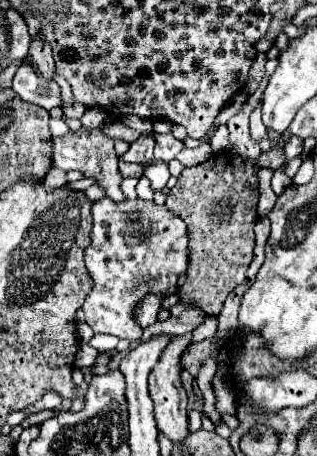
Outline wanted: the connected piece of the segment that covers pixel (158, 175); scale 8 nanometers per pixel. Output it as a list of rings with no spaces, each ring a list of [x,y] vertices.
[[[154,163],[154,165],[148,165],[148,169],[144,171],[144,175],[150,179],[154,191],[162,191],[162,189],[166,187],[168,177],[170,177],[166,163]]]

